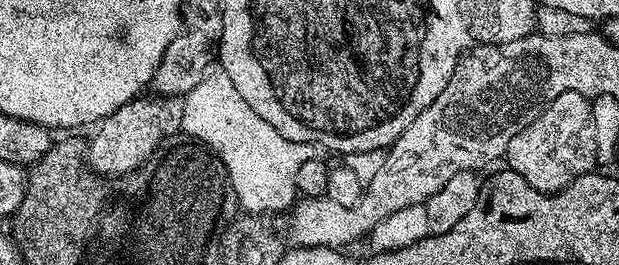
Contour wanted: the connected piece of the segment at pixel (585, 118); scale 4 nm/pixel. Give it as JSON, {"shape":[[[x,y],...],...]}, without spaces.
{"shape":[[[566,91],[546,106],[536,116],[534,123],[522,127],[522,131],[510,139],[506,165],[522,175],[530,187],[543,193],[557,193],[574,183],[574,179],[597,168],[597,151],[592,101],[574,91]]]}

